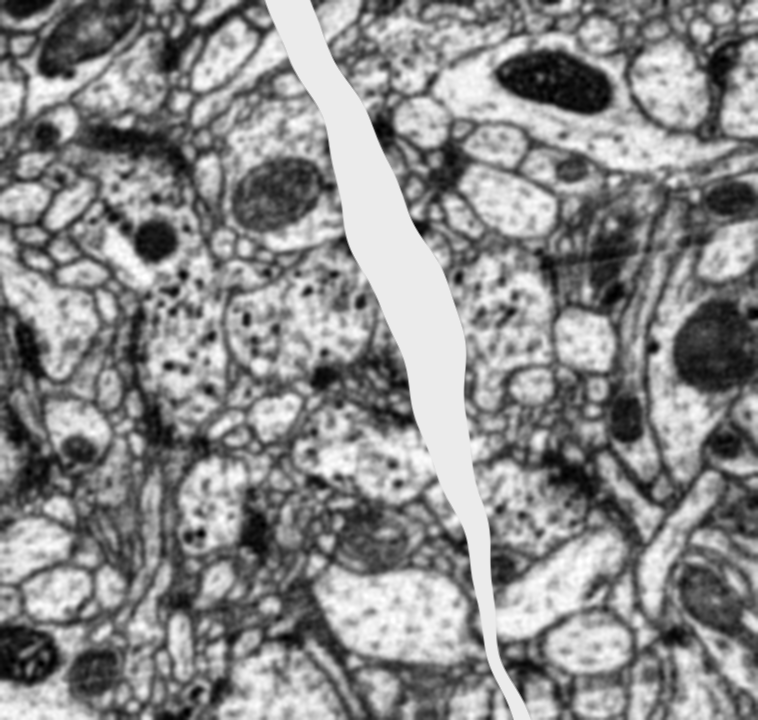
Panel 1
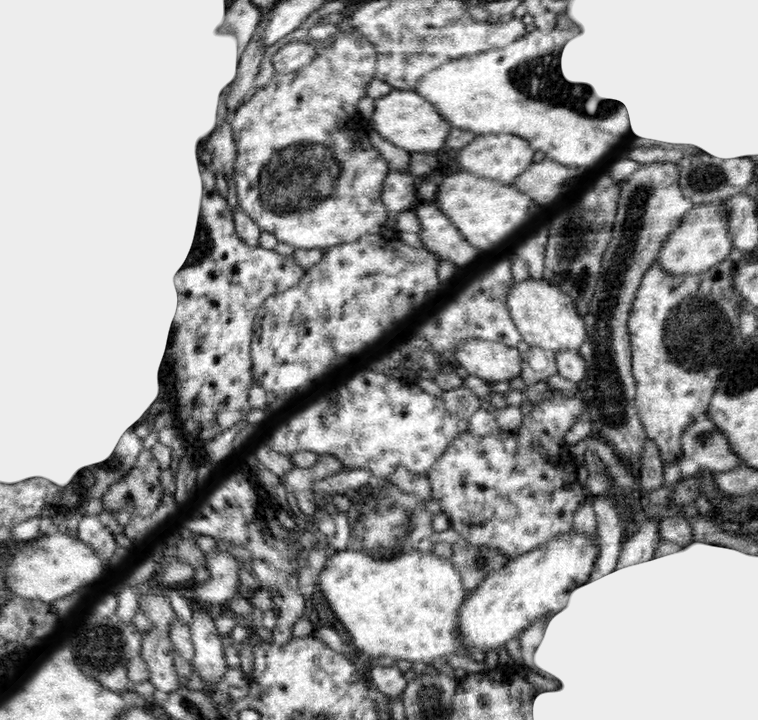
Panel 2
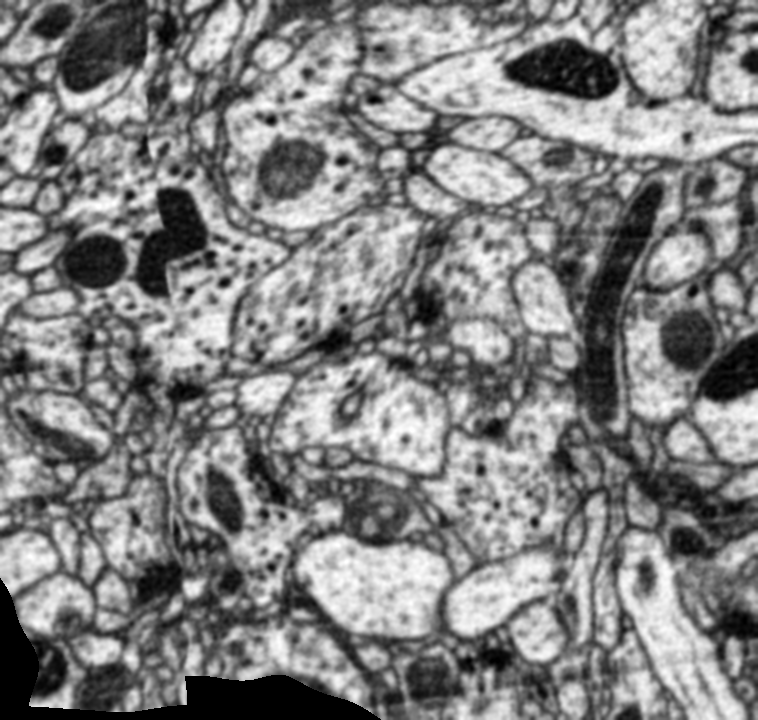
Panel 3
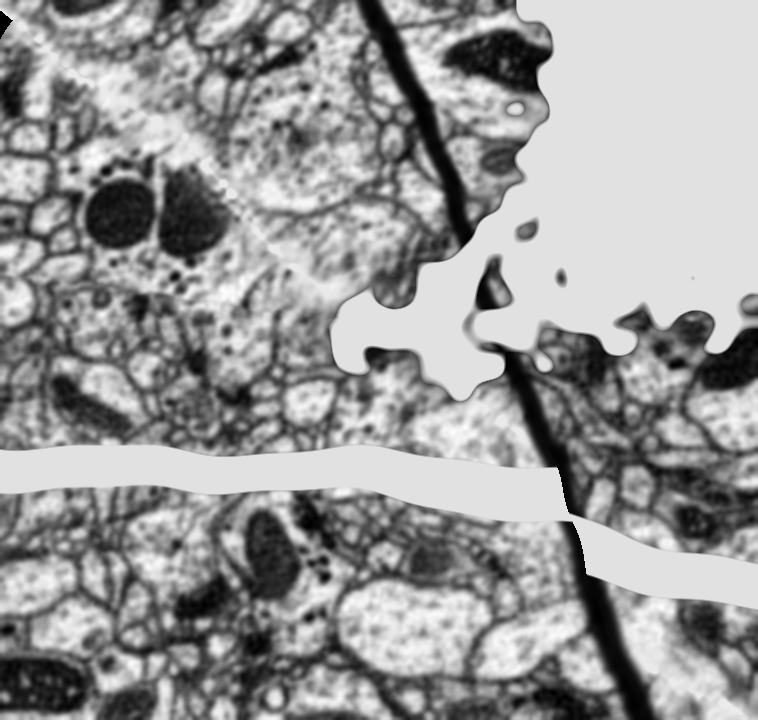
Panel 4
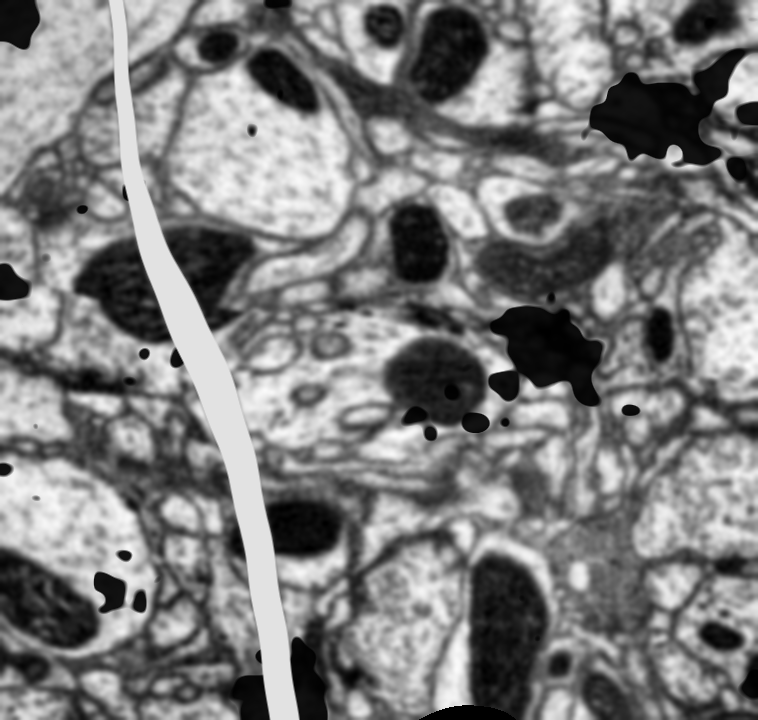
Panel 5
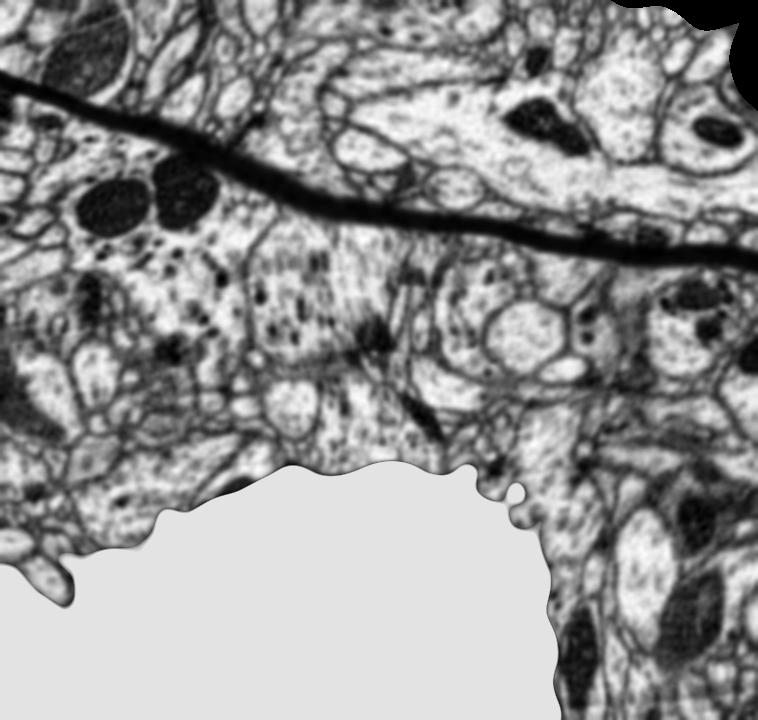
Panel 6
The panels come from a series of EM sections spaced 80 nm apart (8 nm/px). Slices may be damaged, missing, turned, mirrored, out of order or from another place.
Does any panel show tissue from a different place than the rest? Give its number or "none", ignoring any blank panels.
5

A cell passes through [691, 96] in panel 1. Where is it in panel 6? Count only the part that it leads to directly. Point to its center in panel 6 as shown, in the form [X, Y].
[616, 93]

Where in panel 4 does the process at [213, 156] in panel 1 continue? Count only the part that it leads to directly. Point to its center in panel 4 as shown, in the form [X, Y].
[213, 87]

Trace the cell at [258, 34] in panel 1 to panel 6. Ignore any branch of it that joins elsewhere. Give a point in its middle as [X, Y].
[183, 104]

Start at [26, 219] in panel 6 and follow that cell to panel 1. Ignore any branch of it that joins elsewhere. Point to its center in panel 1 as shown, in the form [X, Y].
[70, 203]

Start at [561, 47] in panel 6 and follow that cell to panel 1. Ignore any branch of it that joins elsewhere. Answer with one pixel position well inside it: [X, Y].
[601, 36]

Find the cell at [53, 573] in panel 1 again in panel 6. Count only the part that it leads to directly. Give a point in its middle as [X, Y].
[42, 582]

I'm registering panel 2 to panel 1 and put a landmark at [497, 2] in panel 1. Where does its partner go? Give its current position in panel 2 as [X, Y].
[508, 3]

